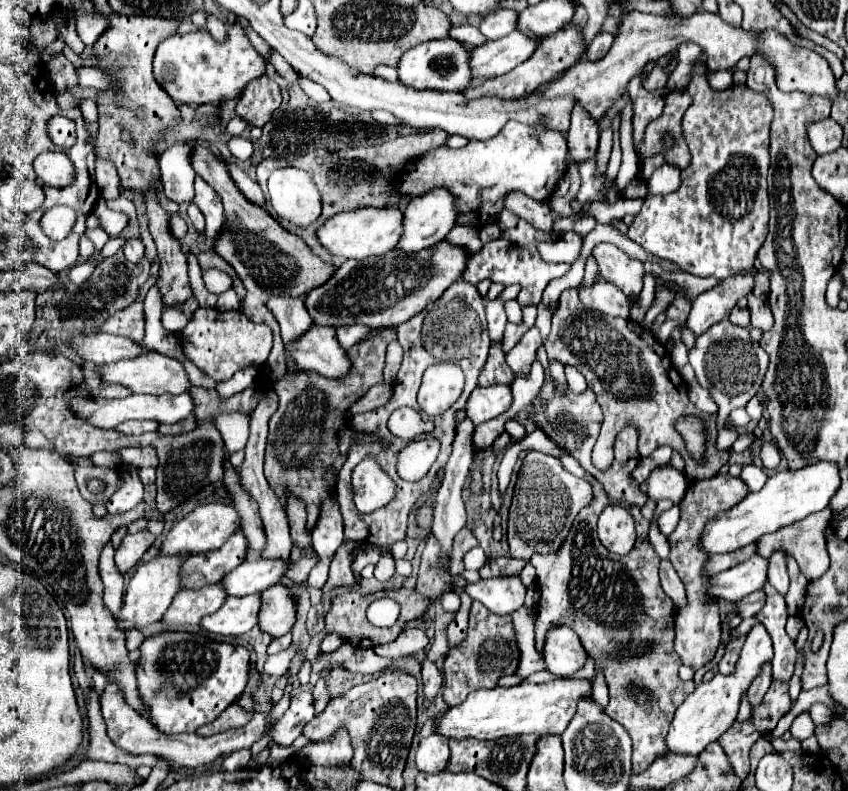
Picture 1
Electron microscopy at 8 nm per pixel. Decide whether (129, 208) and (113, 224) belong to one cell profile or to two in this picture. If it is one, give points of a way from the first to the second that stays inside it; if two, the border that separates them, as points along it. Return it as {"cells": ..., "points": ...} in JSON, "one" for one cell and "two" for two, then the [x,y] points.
{"cells":"two","points":[[106,200],[107,208],[109,208],[109,210],[115,210],[115,212],[123,212],[123,214],[127,214],[127,216],[129,216],[129,223]]}

